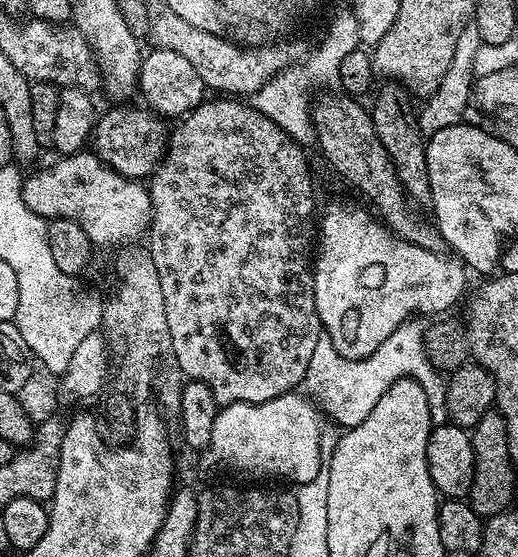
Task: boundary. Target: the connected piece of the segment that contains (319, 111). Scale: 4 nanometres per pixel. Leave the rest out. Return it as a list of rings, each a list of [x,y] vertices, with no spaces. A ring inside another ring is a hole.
[[[331,92],[318,95],[311,111],[311,121],[315,123],[317,146],[323,149],[328,164],[368,198],[366,201],[374,207],[378,217],[386,223],[392,234],[426,250],[442,251],[445,241],[439,234],[439,227],[428,219],[427,223],[425,219],[418,218],[413,211],[407,210],[409,199],[403,193],[399,177],[395,175],[389,152],[385,152],[385,144],[381,144],[377,136],[368,107],[366,105],[363,107],[359,103],[362,101],[354,97],[344,96],[342,93],[339,93],[340,95],[327,93]]]

